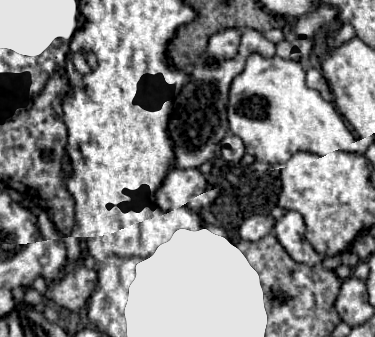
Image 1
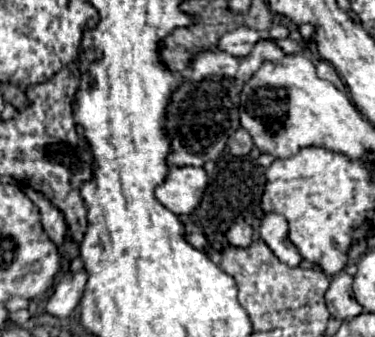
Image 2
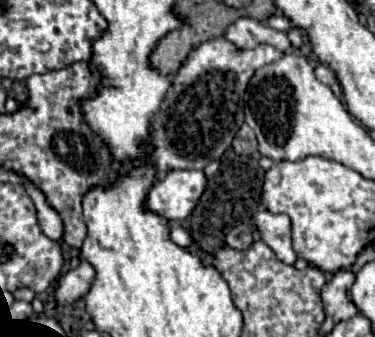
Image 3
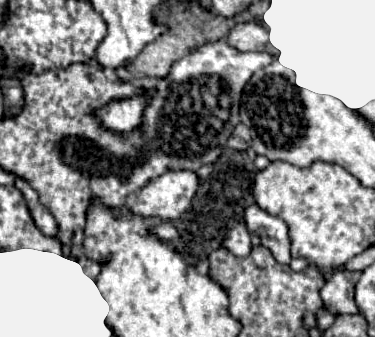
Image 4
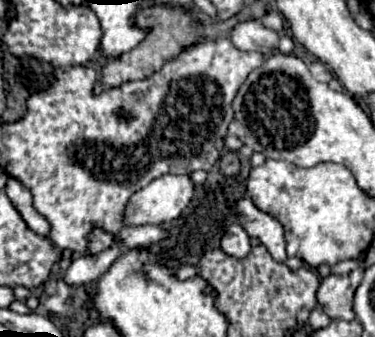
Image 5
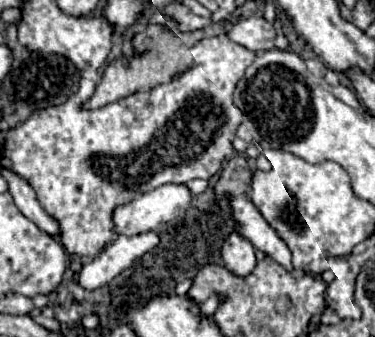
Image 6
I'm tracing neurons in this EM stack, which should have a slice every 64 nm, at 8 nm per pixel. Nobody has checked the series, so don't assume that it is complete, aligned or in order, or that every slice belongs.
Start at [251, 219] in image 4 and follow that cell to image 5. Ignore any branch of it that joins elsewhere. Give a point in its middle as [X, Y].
[259, 225]

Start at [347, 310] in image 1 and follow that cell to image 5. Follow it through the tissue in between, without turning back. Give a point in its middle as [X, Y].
[335, 298]

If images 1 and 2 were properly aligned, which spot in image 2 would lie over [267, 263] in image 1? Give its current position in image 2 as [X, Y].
[259, 267]

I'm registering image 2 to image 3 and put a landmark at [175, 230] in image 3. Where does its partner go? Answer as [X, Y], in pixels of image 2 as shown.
[177, 227]

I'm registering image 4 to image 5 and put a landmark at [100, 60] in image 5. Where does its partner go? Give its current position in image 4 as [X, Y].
[104, 61]

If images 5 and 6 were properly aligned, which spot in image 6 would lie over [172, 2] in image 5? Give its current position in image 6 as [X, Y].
[173, 0]

